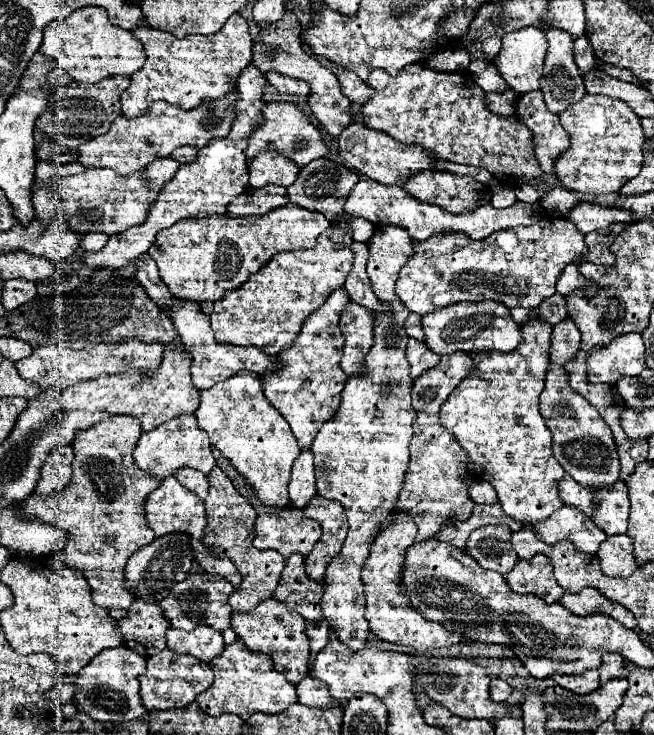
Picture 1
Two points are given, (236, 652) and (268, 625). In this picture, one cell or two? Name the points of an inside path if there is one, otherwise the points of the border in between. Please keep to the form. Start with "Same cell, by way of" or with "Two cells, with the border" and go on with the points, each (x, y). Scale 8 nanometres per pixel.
Two cells, with the border (238, 640), (243, 641), (247, 649), (251, 651), (270, 655), (275, 669), (296, 686)

